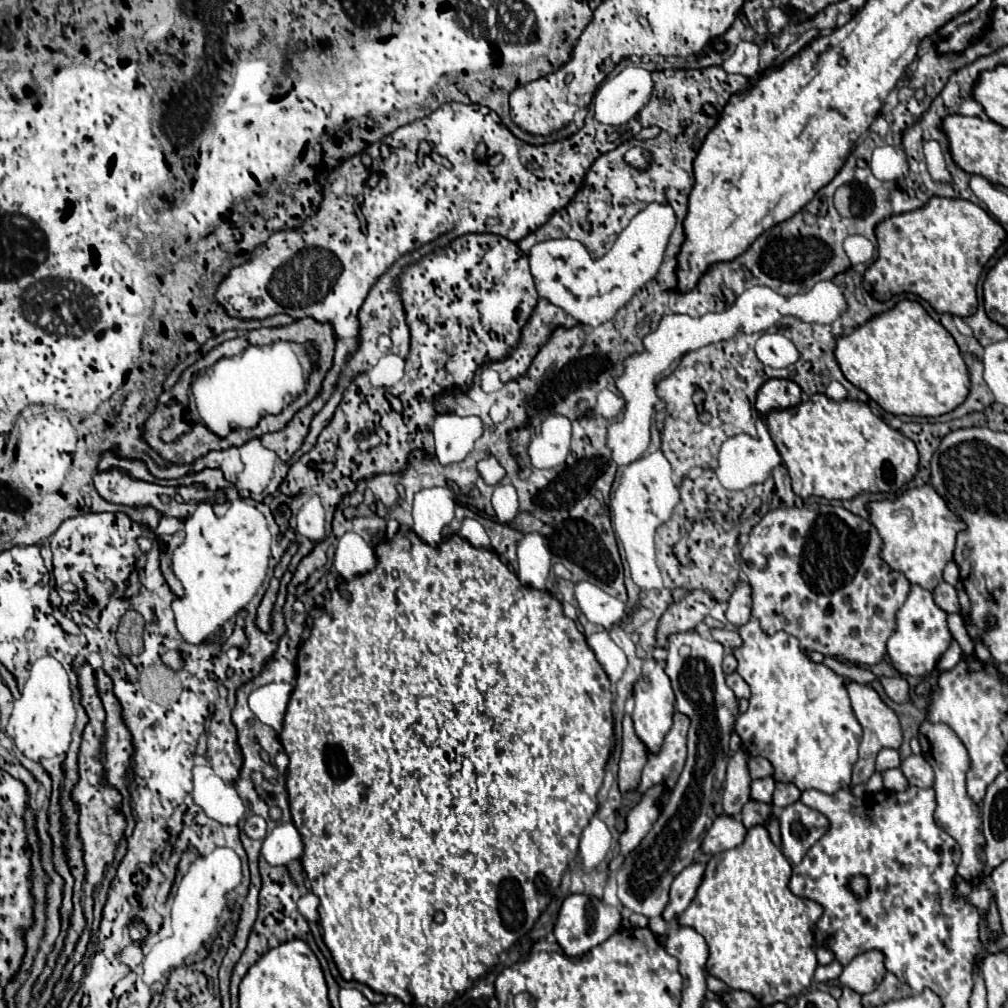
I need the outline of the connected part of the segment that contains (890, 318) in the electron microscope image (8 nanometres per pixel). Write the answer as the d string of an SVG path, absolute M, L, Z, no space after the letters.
M901 300L891 310L881 312L857 326L849 336L837 340L835 358L845 378L869 394L885 412L907 416L941 416L957 408L969 394L969 374L953 336L935 322L919 302Z

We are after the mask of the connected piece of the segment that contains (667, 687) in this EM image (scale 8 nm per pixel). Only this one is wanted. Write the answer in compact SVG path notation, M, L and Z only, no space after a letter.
M655 670L651 676L641 678L635 686L635 710L633 724L643 744L657 752L665 734L671 728L675 694L665 670Z

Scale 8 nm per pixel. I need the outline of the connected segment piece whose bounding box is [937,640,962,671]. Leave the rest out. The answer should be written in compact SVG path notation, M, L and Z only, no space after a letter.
M953 640L953 642L951 642L951 646L949 646L945 654L943 654L943 656L941 657L941 660L939 660L937 664L938 670L939 671L951 670L960 661L961 654L962 651L959 644L955 640Z

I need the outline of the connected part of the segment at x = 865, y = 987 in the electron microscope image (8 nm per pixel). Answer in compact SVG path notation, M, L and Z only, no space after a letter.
M871 950L853 958L843 968L837 980L841 986L847 986L857 994L869 994L881 984L881 978L885 976L885 972L887 970L883 966L883 954L877 950Z

